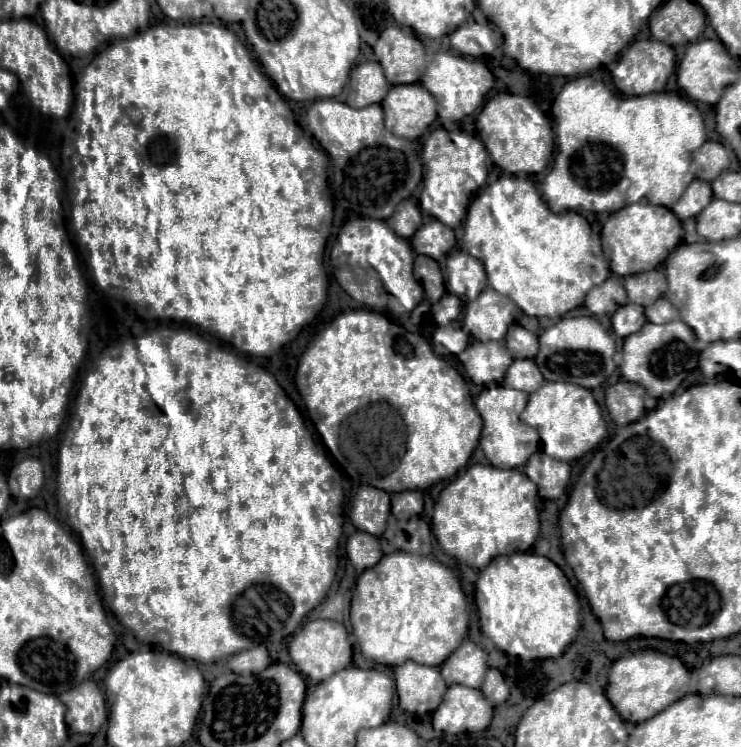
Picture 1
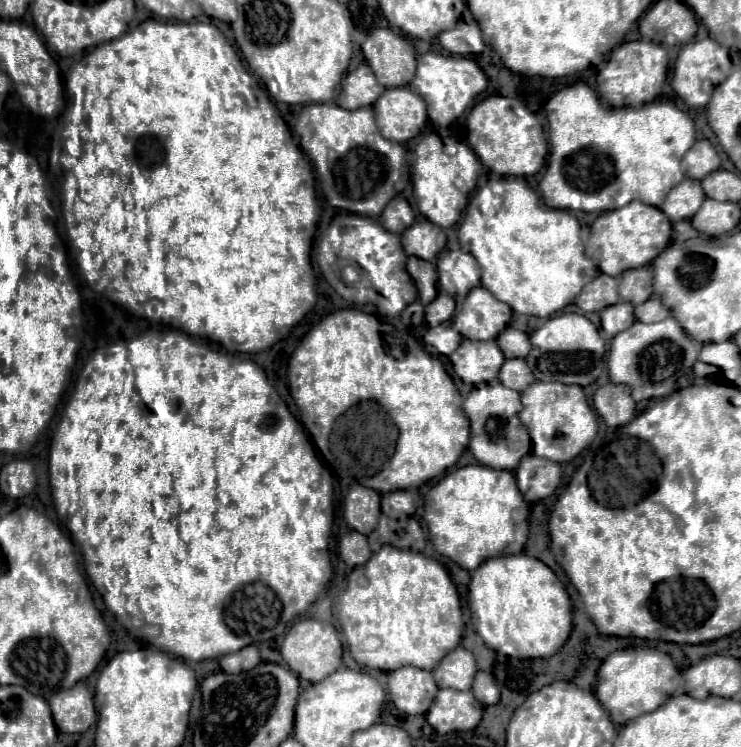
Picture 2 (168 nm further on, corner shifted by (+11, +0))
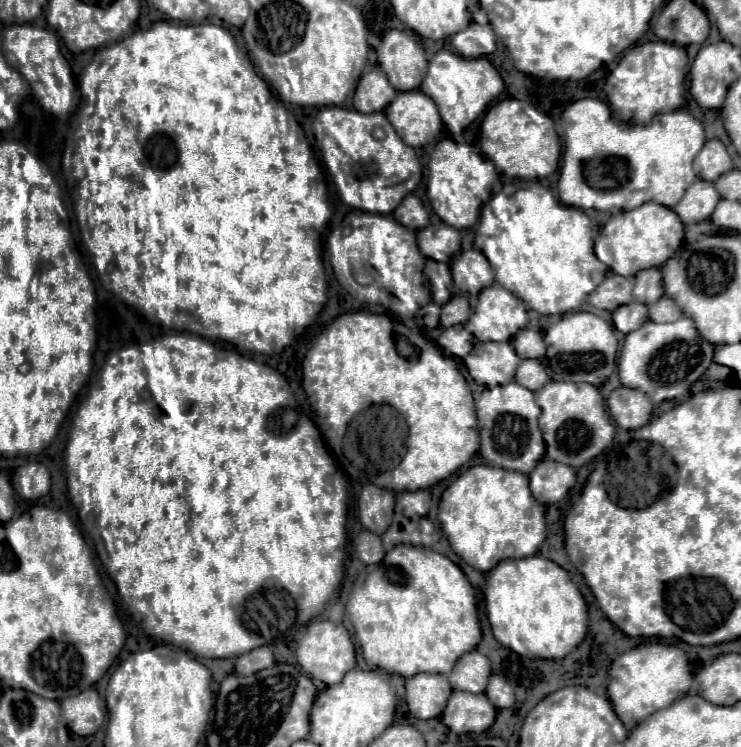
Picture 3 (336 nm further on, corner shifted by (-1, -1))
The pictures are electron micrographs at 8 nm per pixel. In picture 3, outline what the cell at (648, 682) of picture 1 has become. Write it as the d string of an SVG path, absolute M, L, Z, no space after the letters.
M642 644L620 654L610 664L608 676L610 702L626 728L634 728L656 710L668 708L674 700L682 698L688 692L692 680L690 664L684 650L668 644Z

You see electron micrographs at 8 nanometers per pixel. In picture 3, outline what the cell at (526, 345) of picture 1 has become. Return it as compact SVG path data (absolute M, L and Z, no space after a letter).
M522 328L512 338L512 346L520 358L544 358L544 352L546 352L542 334L538 330L530 330L530 328Z

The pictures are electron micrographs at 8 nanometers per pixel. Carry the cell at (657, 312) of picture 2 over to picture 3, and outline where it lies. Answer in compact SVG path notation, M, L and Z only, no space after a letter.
M662 296L656 304L652 304L648 308L648 318L652 322L674 322L678 318L682 318L680 308L676 306L676 302L668 296Z

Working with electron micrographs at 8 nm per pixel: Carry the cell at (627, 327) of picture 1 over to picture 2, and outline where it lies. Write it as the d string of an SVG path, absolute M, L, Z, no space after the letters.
M616 303L612 307L606 307L600 313L600 321L602 321L602 329L614 337L620 331L626 331L634 321L634 307L630 303Z

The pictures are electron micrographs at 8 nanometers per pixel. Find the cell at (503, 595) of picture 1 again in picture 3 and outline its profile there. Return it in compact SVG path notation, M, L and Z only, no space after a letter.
M530 556L502 560L486 578L486 612L496 640L524 658L560 660L574 650L588 630L588 608L576 588L556 562Z

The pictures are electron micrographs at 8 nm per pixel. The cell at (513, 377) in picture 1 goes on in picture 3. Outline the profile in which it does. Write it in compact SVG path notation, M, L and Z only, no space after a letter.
M522 360L516 370L516 382L532 392L540 390L548 380L550 376L546 374L540 360Z

